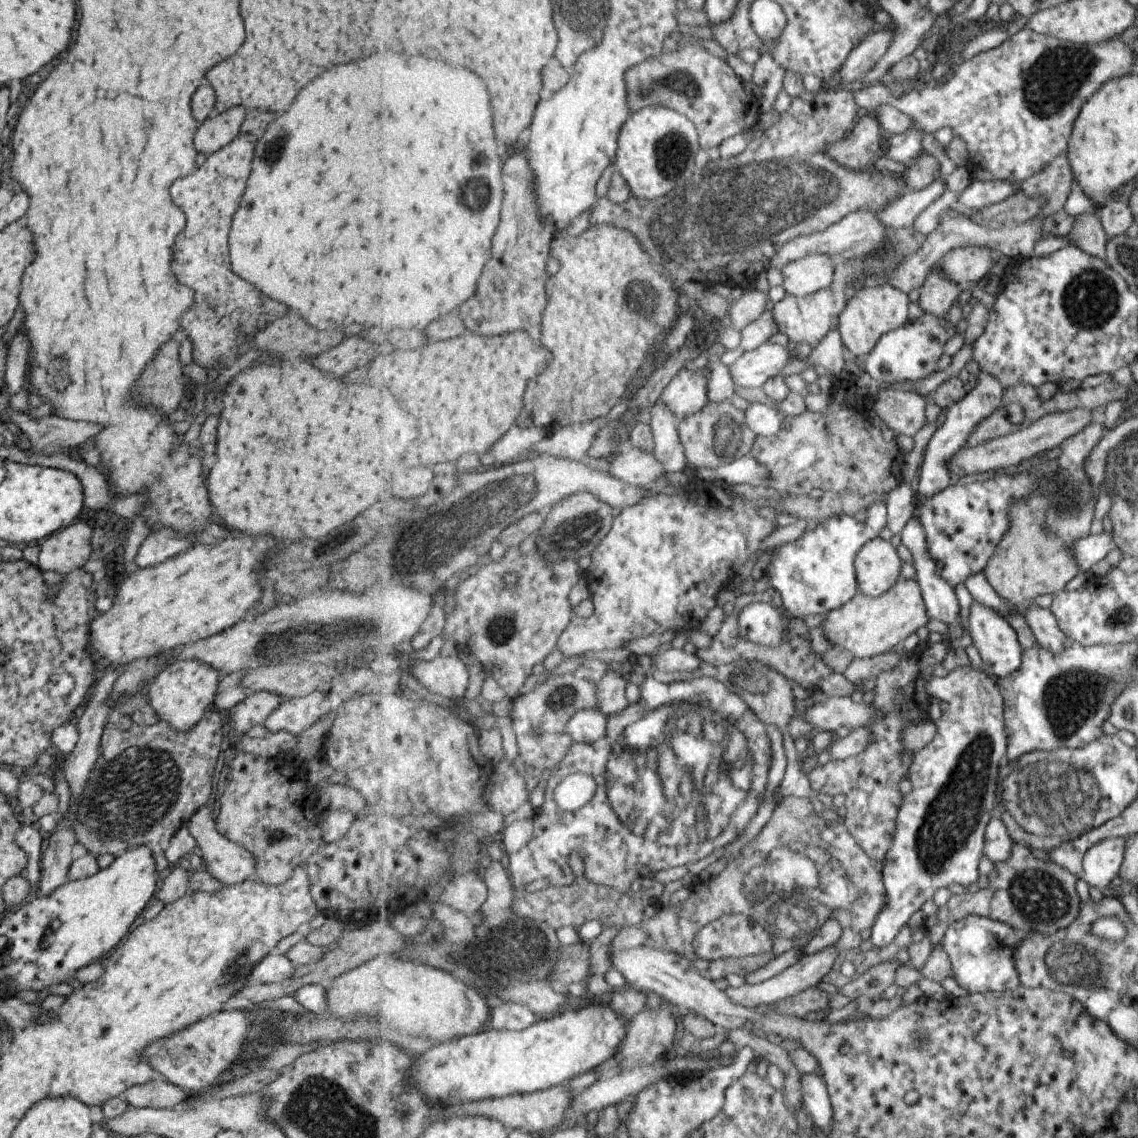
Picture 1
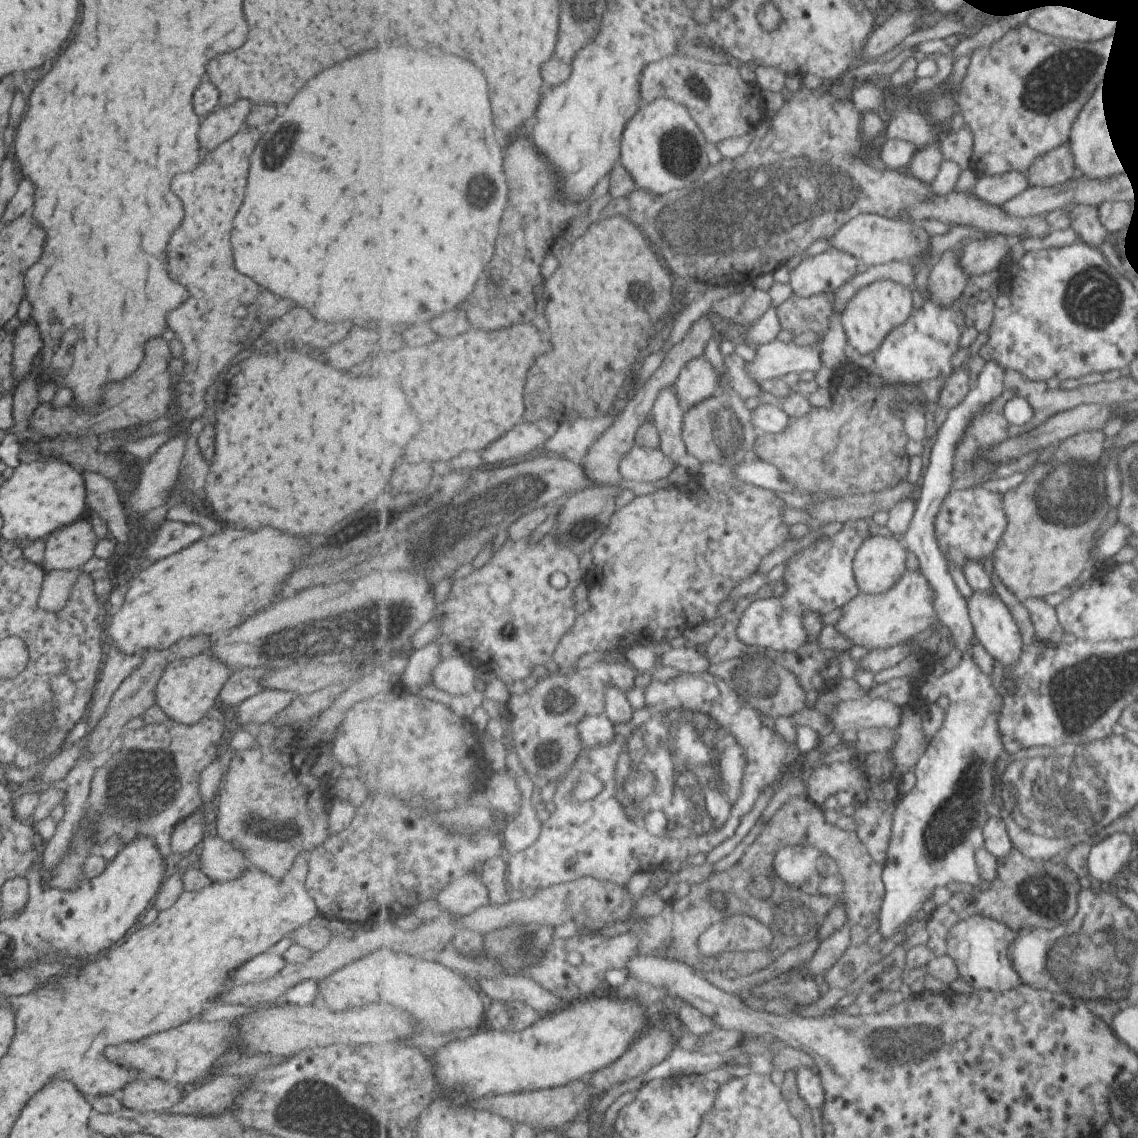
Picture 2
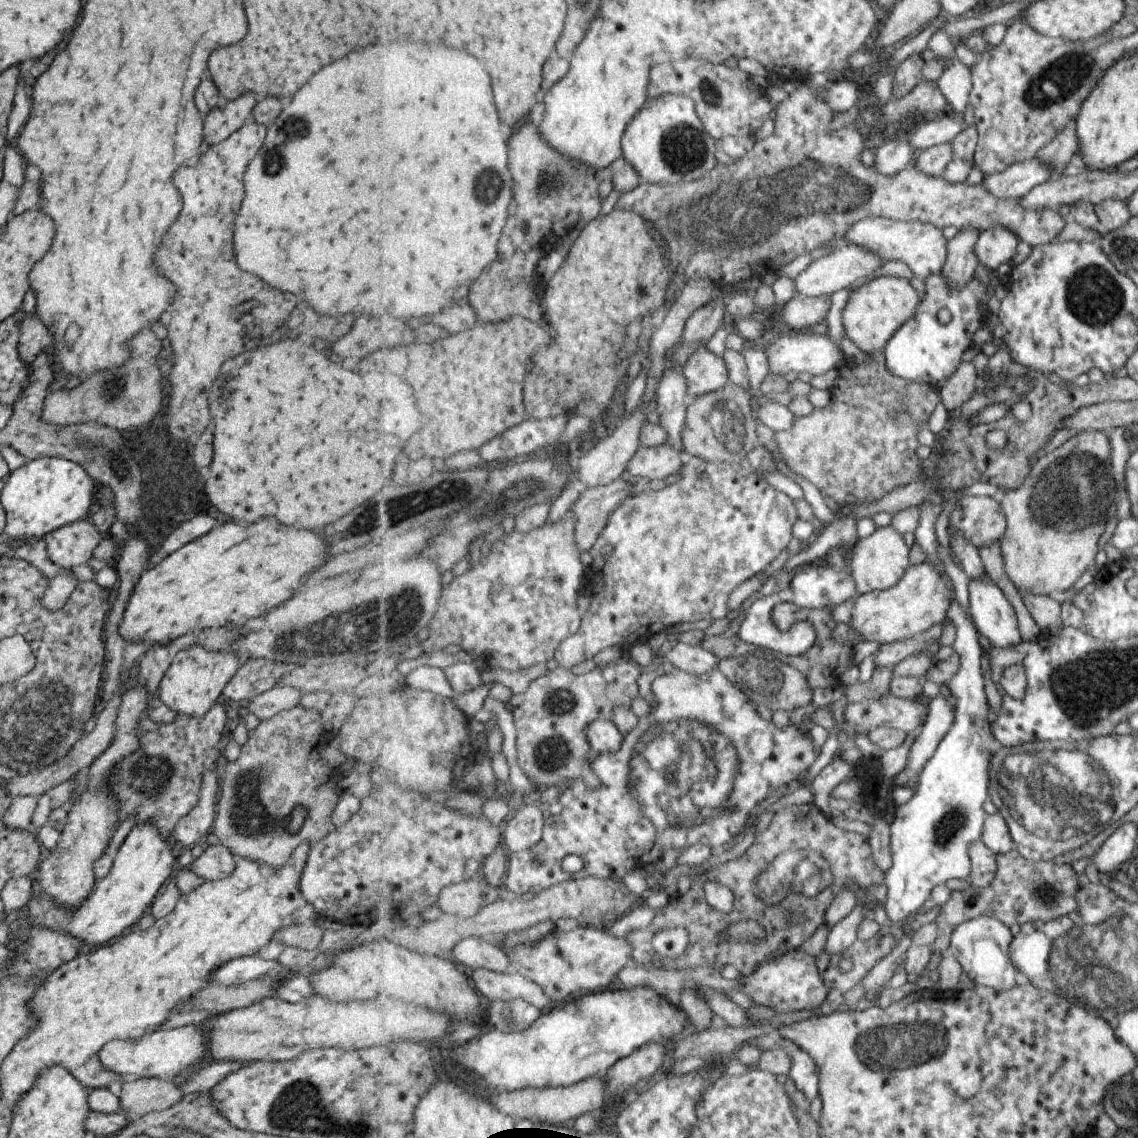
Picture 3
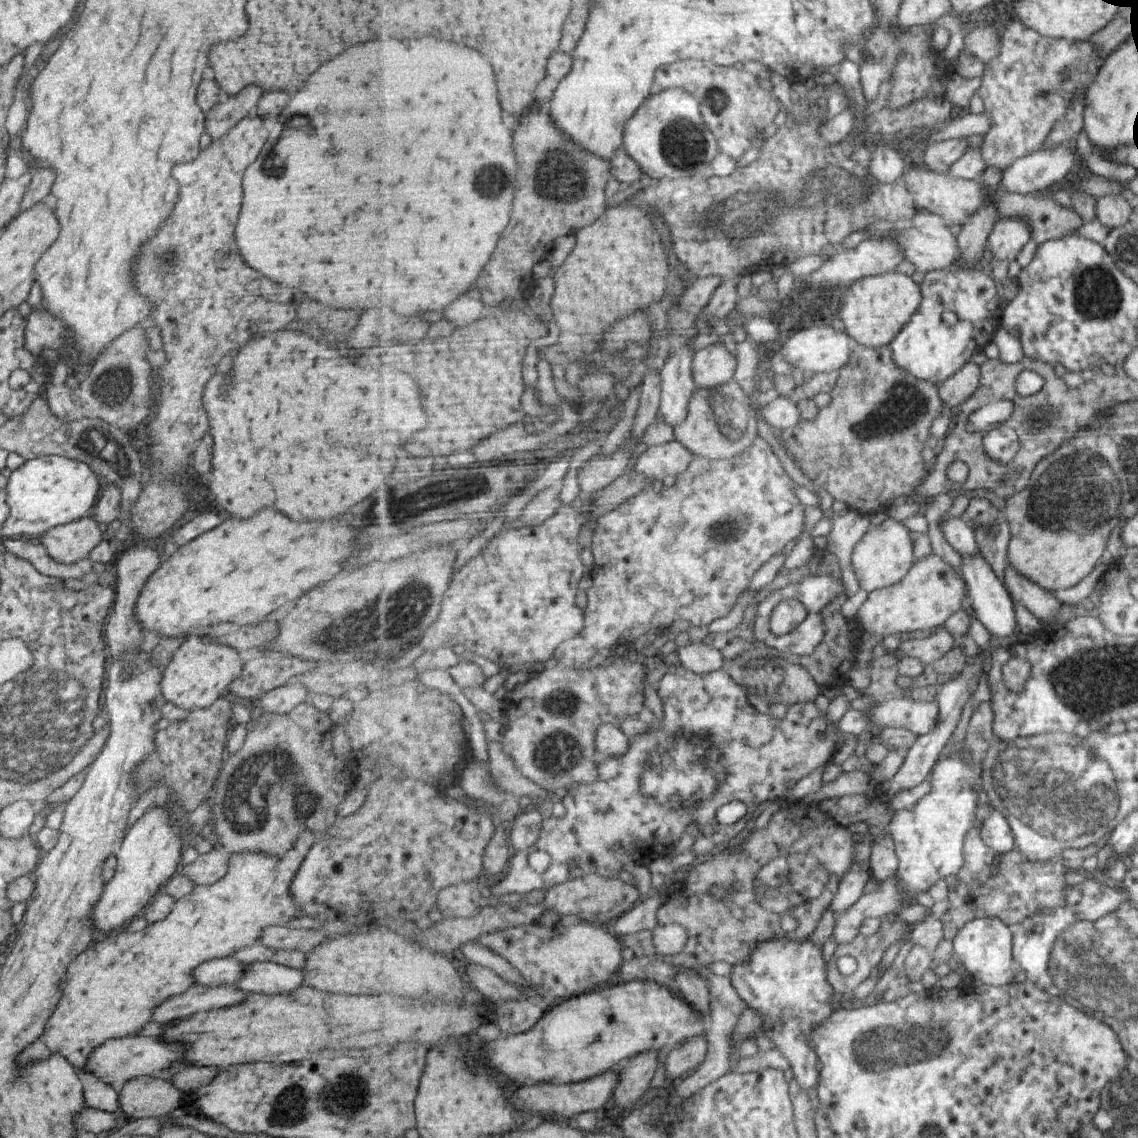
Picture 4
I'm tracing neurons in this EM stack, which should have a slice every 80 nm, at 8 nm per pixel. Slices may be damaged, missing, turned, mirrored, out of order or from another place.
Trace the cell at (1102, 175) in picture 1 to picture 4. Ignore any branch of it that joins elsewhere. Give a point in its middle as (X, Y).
(1122, 106)

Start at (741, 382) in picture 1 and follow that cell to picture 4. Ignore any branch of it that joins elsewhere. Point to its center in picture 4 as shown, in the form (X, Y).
(819, 348)

